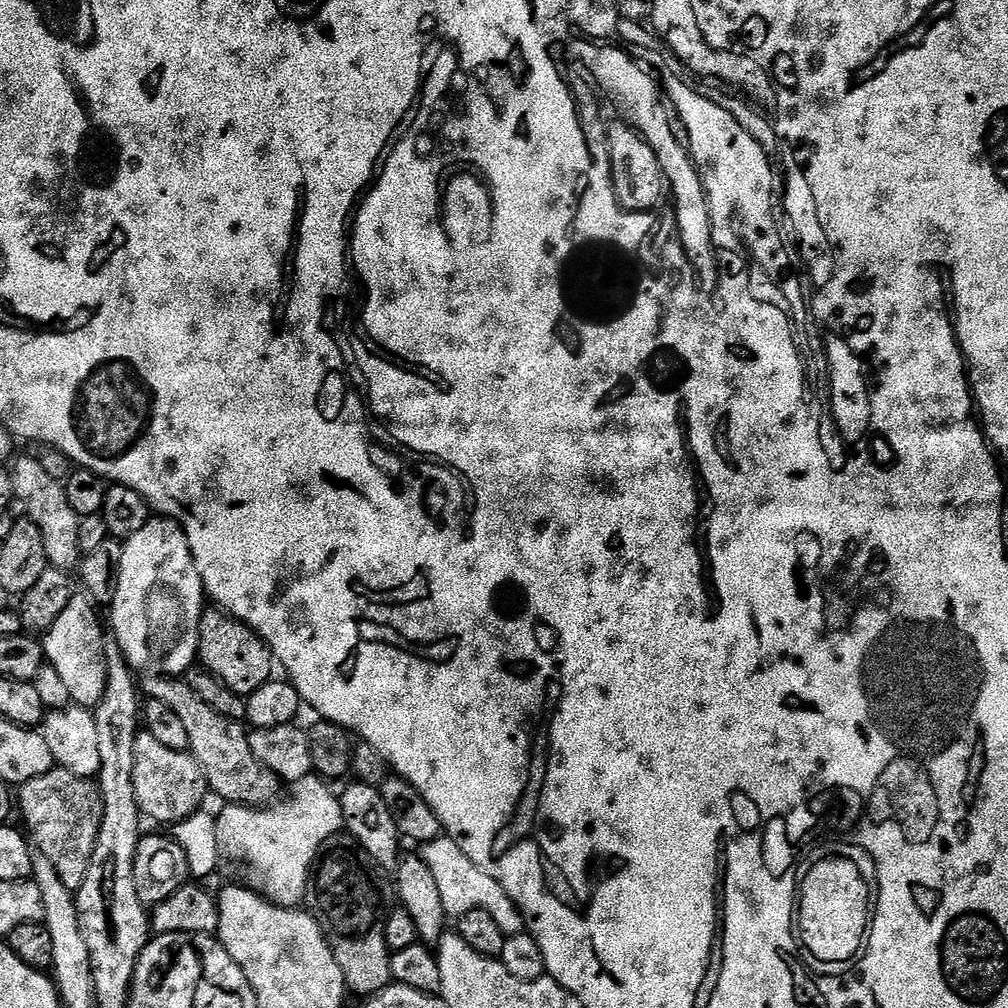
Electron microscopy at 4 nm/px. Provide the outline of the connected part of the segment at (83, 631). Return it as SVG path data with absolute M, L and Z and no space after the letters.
M74 594L70 598L66 610L62 610L62 614L58 614L54 626L50 626L50 630L43 633L42 636L44 659L54 670L58 670L58 675L62 677L62 682L68 691L69 701L73 705L89 710L95 709L106 690L106 662L104 661L106 628L105 625L104 628L100 625L100 616L95 610L97 611L93 601L87 595Z

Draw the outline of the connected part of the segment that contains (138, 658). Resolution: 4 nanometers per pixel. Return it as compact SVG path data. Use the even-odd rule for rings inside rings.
M153 515L129 540L123 541L122 570L118 574L118 590L114 594L111 635L118 642L128 665L137 673L169 678L183 677L197 663L200 654L200 620L206 611L204 583L196 569L184 527L166 516Z

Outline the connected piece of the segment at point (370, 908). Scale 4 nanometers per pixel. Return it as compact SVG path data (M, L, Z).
M341 830L337 832L335 836L326 838L326 842L320 844L320 849L314 858L312 868L308 872L308 885L304 891L304 904L306 905L306 911L308 915L313 916L318 922L318 926L322 930L322 934L326 938L330 950L334 954L334 958L338 962L338 966L342 966L342 974L344 975L344 982L347 991L349 993L357 992L361 998L375 996L376 993L393 983L392 975L390 974L390 953L386 946L386 918L390 911L390 903L388 904L388 896L384 893L384 876L385 873L372 861L370 854L366 854L366 850L362 850L360 843L354 839L353 836L349 836L347 831Z

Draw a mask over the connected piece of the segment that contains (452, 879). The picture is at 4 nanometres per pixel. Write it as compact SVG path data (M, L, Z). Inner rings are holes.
M441 834L436 840L423 845L422 855L426 866L430 866L434 879L438 881L438 890L442 894L442 906L449 917L459 918L470 910L481 908L486 910L486 914L493 916L494 922L498 922L498 930L502 930L505 937L519 936L525 931L522 914L516 909L506 890L502 890L502 886L498 886L498 882L494 882L490 874L474 866L474 862L470 862L470 858L462 854L458 842L454 842L451 836Z

